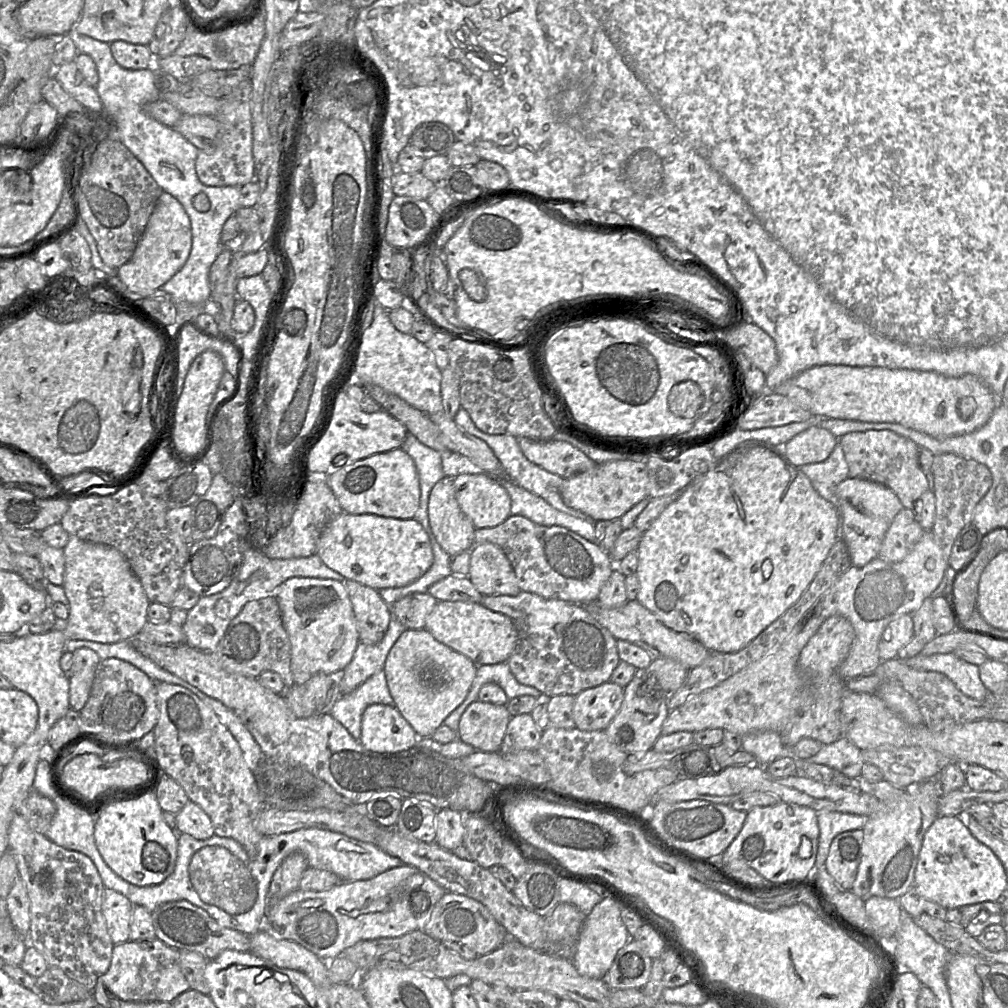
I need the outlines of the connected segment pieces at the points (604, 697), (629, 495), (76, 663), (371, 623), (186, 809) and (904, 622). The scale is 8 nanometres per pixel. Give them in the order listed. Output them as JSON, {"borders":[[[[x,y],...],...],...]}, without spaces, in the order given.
{"borders":[[[[611,681],[586,689],[575,696],[573,719],[582,731],[605,730],[624,700],[624,688]]],[[[615,460],[597,464],[594,469],[564,478],[561,495],[564,503],[595,521],[620,519],[648,497],[649,476],[645,461]]],[[[85,647],[72,652],[72,656],[73,675],[69,679],[69,704],[71,709],[79,712],[89,698],[101,660],[96,652]]],[[[346,579],[344,585],[356,617],[359,643],[379,643],[389,628],[391,606],[383,600],[377,589],[350,579]]],[[[190,800],[175,815],[175,821],[177,833],[189,834],[197,840],[206,840],[215,834],[208,815]]],[[[904,614],[893,620],[883,631],[878,652],[882,661],[897,657],[898,651],[914,637],[912,614]]]]}

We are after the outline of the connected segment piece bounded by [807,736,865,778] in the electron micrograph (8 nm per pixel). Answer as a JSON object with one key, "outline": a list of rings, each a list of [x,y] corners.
{"outline":[[[845,736],[833,743],[822,745],[807,761],[826,765],[850,778],[860,778],[865,764],[862,751]]]}

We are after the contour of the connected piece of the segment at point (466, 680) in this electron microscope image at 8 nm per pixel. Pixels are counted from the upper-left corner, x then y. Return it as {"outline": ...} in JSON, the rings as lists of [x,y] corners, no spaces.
{"outline":[[[406,629],[391,648],[384,665],[387,686],[396,708],[420,738],[431,737],[445,718],[466,698],[477,666],[467,656],[439,642],[427,629]]]}

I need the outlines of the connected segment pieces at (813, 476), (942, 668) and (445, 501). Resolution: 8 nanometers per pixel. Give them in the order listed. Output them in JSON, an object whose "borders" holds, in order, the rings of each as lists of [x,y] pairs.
{"borders":[[[[839,441],[825,461],[806,464],[798,468],[808,477],[818,494],[838,508],[839,500],[835,489],[839,483],[850,475],[849,467]]],[[[953,653],[916,655],[902,661],[916,670],[945,674],[963,694],[975,700],[985,700],[988,695],[988,690],[980,680],[979,666],[968,663]]],[[[444,476],[433,487],[428,510],[436,540],[451,557],[470,551],[476,544],[476,527],[458,503],[454,478]]]]}

